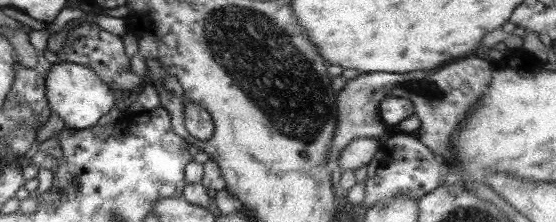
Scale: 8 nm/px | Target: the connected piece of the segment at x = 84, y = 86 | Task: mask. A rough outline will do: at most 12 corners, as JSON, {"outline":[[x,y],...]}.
{"outline":[[59,60],[45,78],[67,128],[93,127],[115,106],[90,67]]}

